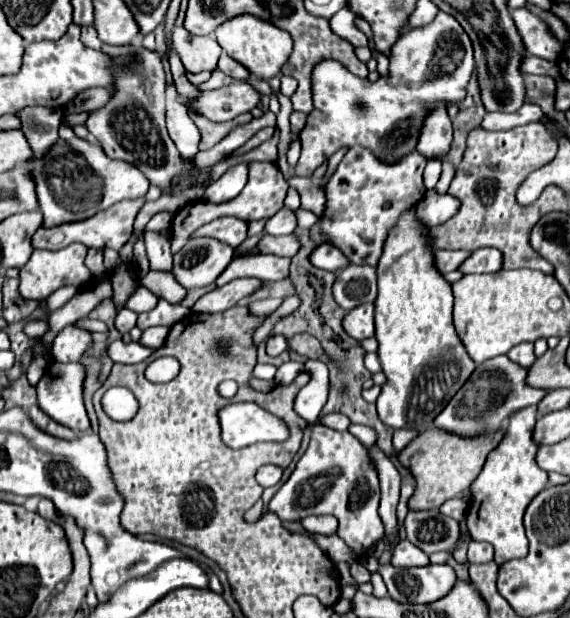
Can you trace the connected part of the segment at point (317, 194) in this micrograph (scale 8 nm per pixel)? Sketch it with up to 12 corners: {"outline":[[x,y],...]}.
{"outline":[[292,177],[290,185],[298,189],[302,207],[320,218],[326,195],[318,181]]}

